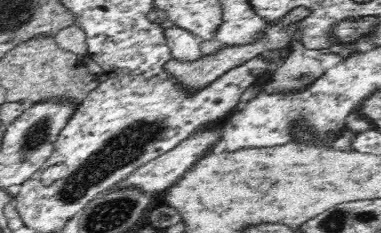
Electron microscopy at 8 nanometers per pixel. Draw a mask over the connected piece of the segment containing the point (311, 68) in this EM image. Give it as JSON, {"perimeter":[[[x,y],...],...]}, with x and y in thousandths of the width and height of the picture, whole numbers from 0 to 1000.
{"perimeter":[[[766,180],[769,232],[753,245],[751,266],[711,309],[711,326],[688,356],[688,382],[703,403],[732,395],[787,395],[803,369],[819,369],[829,335],[853,318],[850,292],[840,283],[840,258],[798,240],[798,193],[787,180]]]}

